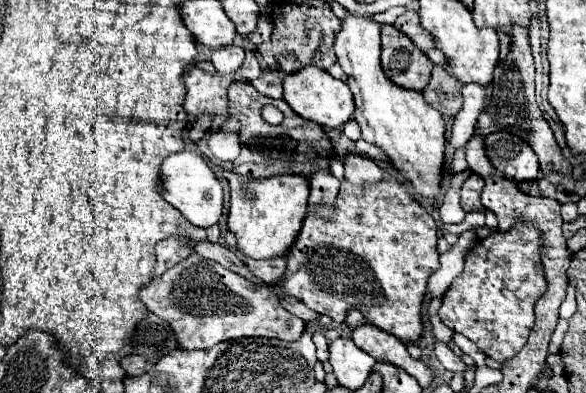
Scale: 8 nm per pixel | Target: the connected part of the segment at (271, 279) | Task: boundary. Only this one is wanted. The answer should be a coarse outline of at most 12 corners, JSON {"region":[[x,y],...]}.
{"region":[[285,258],[247,260],[247,268],[267,284],[279,284]]}

